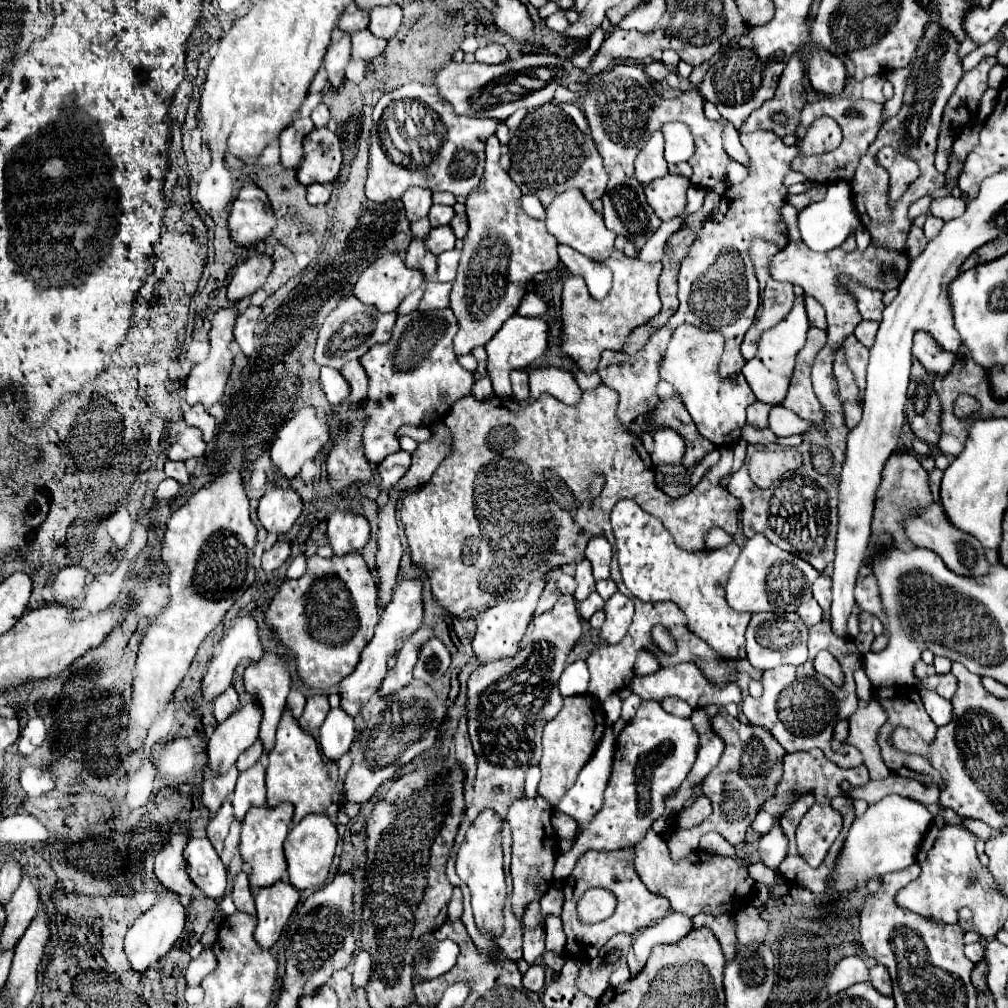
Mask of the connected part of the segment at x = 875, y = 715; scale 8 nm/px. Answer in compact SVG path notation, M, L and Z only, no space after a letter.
M872 698L870 702L860 702L856 714L852 714L848 722L850 722L848 744L856 746L862 752L870 778L872 780L886 778L890 770L886 768L880 754L880 746L878 746L878 732L886 722L886 714L882 706L878 704L878 700Z

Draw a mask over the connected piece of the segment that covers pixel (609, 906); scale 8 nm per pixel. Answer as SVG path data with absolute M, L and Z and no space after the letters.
M590 888L578 902L578 914L582 922L600 922L614 914L616 896L608 888Z

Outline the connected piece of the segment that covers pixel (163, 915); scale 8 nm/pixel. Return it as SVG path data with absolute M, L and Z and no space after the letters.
M164 890L160 894L158 902L148 912L144 912L126 934L124 952L130 960L130 964L136 970L146 970L150 964L158 962L174 946L174 942L180 938L180 934L184 930L184 924L186 924L186 906L182 904L178 894L174 894L170 890Z

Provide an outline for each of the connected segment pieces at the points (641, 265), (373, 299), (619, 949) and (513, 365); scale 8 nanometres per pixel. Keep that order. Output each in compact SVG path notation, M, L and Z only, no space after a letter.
M614 250L602 266L612 270L614 284L606 298L594 300L586 288L582 276L570 274L564 280L562 292L562 352L566 352L582 372L590 374L600 362L604 350L622 350L626 336L640 324L646 324L662 308L658 296L658 276L662 270L660 262L646 264L638 258L628 258L624 252Z
M388 252L384 256L380 256L376 262L372 262L358 278L356 286L354 286L354 296L358 300L362 300L364 304L374 304L380 312L392 312L400 306L400 302L414 292L416 288L420 288L424 284L424 272L420 268L408 268L404 258L396 252Z
M626 934L612 936L596 958L582 964L578 980L576 980L578 990L582 994L598 1000L602 996L602 992L610 986L608 978L614 972L614 968L620 966L620 960L626 958L630 944L632 944L632 936L626 936Z
M514 314L498 330L494 340L490 340L490 344L486 344L488 374L492 378L492 386L494 386L496 396L512 396L510 382L506 382L510 372L518 370L518 368L532 366L546 352L546 348L548 348L548 332L550 332L550 328L542 318L524 318L520 314Z

